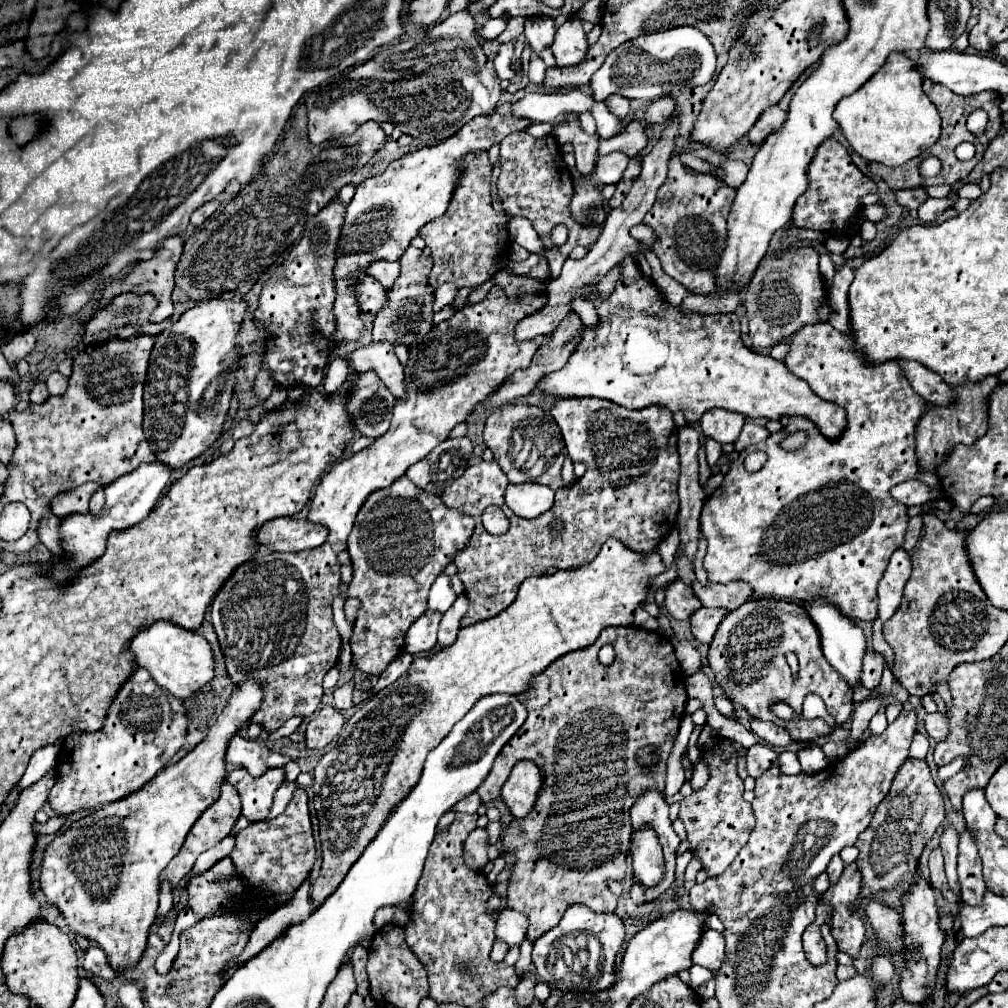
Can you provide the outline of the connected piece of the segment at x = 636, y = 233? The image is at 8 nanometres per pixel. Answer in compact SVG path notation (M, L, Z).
M645 224L633 226L633 228L631 228L631 234L633 234L633 238L639 238L639 240L645 242L647 246L653 242L653 230L649 230L649 226L645 226Z

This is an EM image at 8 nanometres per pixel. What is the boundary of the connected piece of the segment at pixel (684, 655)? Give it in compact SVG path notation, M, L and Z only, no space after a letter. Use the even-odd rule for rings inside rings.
M679 640L675 644L675 654L677 654L677 660L681 664L681 670L683 674L689 678L693 674L697 674L701 670L701 654L699 650L695 648L693 640Z

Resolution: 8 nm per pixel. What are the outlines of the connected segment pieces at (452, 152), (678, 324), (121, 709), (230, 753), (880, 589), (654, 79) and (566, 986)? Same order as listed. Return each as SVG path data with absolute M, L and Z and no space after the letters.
M503 104L491 116L473 118L451 138L405 154L403 158L391 162L381 176L367 178L357 186L355 196L347 206L339 248L359 248L359 252L339 254L335 262L335 332L329 336L333 342L357 342L363 336L361 308L353 288L357 276L363 274L363 270L367 270L375 260L399 260L409 242L419 234L419 228L445 214L457 182L457 162L467 152L489 150L495 142L501 142L511 132L523 130L529 124L531 122L525 118L519 120L509 116L509 104Z
M625 256L619 266L621 278L615 284L615 290L607 298L599 298L599 302L593 302L599 314L599 324L595 328L583 326L581 342L569 356L565 368L553 374L545 374L539 380L537 388L541 388L545 396L603 398L631 410L661 404L671 412L683 412L689 424L697 424L701 414L711 408L725 408L749 418L767 420L799 414L813 420L827 438L837 438L841 434L841 430L845 428L845 410L813 394L811 388L803 380L795 378L783 362L749 350L741 340L737 314L685 314L681 306L673 306L667 300L657 284L643 276L633 256Z
M137 668L127 678L127 682L119 688L115 694L109 714L103 720L103 728L97 732L71 732L63 744L57 758L57 780L49 792L49 806L57 814L71 814L81 808L85 810L97 810L97 806L105 806L107 802L113 802L117 798L123 798L135 790L139 790L145 782L149 782L161 768L169 764L169 760L175 756L175 752L183 746L185 734L187 734L187 718L185 708L179 698L173 694L157 688L153 678L149 678L149 672Z
M233 736L227 752L225 752L225 760L229 766L243 766L247 768L253 776L261 776L265 768L275 768L275 766L285 766L287 758L279 756L277 752L271 752L267 748L265 742L253 742L241 736Z
M901 548L895 550L895 554L889 560L887 570L883 572L879 586L877 586L877 596L879 596L879 614L877 618L881 622L889 620L897 606L901 604L903 598L903 586L911 576L911 558L909 554Z
M677 26L671 30L643 34L617 46L607 56L603 66L593 74L589 88L591 96L597 100L605 100L609 94L655 100L659 96L679 92L679 82L681 88L697 88L709 84L715 76L715 62L715 48L703 32L693 26Z
M573 904L565 910L561 922L533 944L537 978L561 992L605 990L613 984L613 968L623 950L623 938L625 928L617 914L597 914L583 904Z

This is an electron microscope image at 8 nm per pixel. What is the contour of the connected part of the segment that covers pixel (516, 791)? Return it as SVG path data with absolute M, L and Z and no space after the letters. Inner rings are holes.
M519 760L513 766L507 782L501 788L501 798L515 818L529 814L541 788L541 778L541 770L529 760Z

